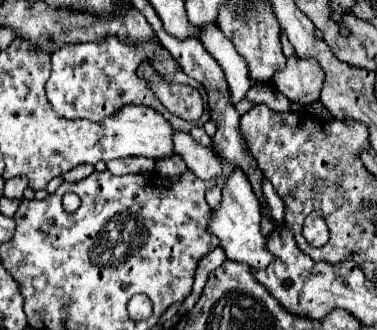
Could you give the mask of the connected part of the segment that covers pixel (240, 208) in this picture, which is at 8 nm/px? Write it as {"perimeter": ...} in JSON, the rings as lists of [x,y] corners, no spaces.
{"perimeter":[[[237,167],[229,173],[229,177],[223,183],[221,203],[211,213],[207,231],[213,233],[221,241],[221,247],[225,249],[229,259],[235,259],[239,263],[247,263],[253,269],[263,269],[263,267],[267,267],[267,263],[271,263],[271,253],[265,249],[265,237],[261,235],[259,223],[261,223],[259,199],[255,195],[247,175],[243,173],[243,169]]]}

